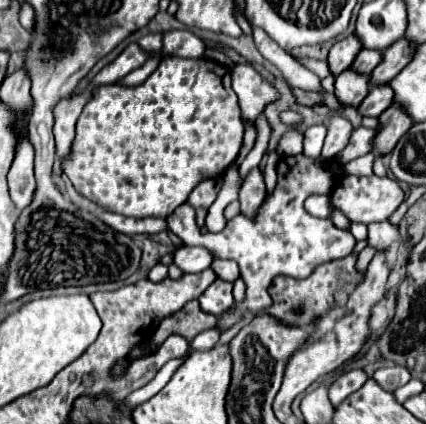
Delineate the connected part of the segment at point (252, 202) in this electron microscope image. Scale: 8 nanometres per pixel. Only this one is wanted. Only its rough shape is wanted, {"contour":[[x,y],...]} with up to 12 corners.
{"contour":[[254,168],[240,188],[242,212],[256,214],[266,186],[262,172]]}

